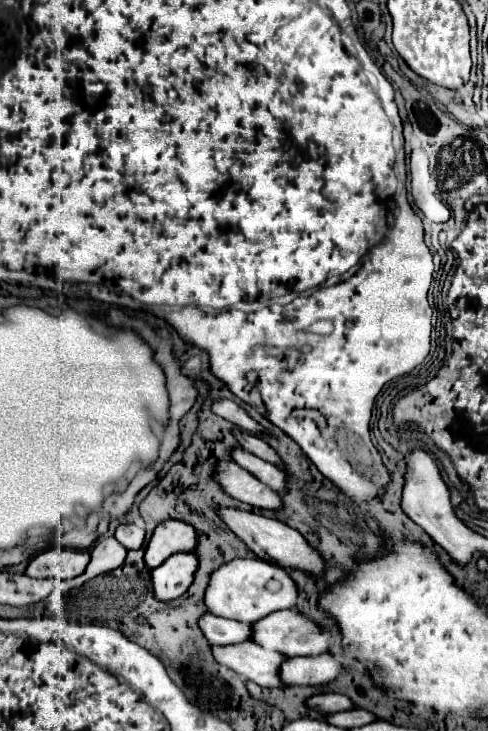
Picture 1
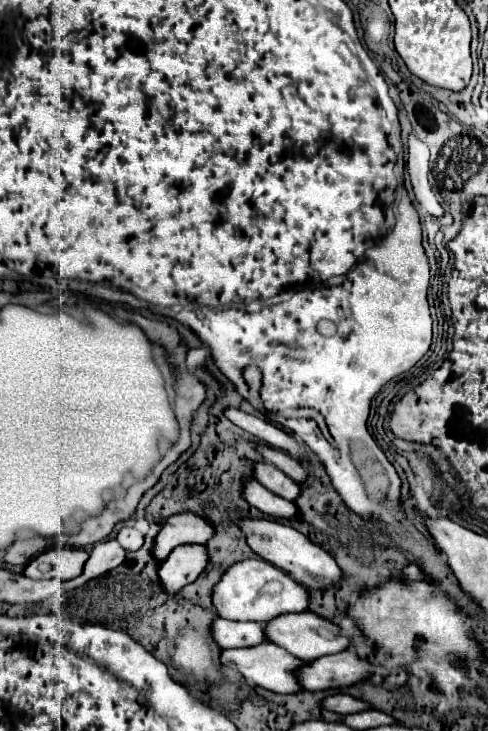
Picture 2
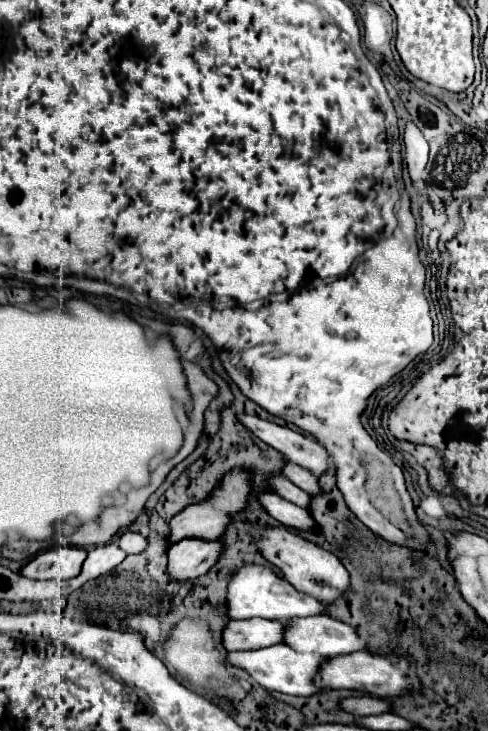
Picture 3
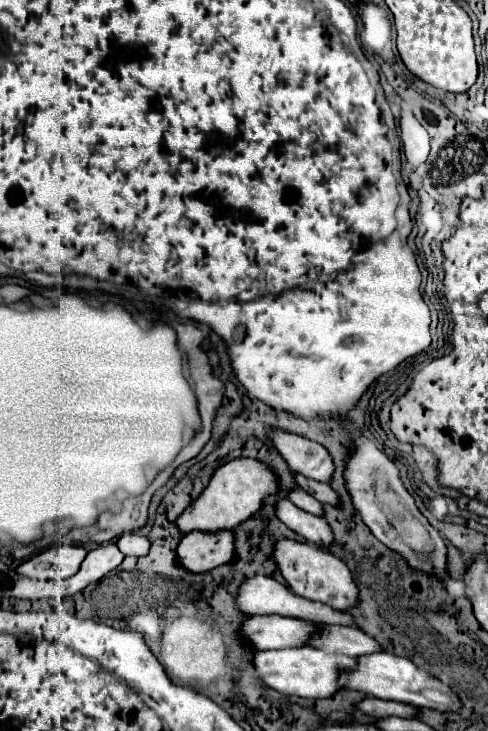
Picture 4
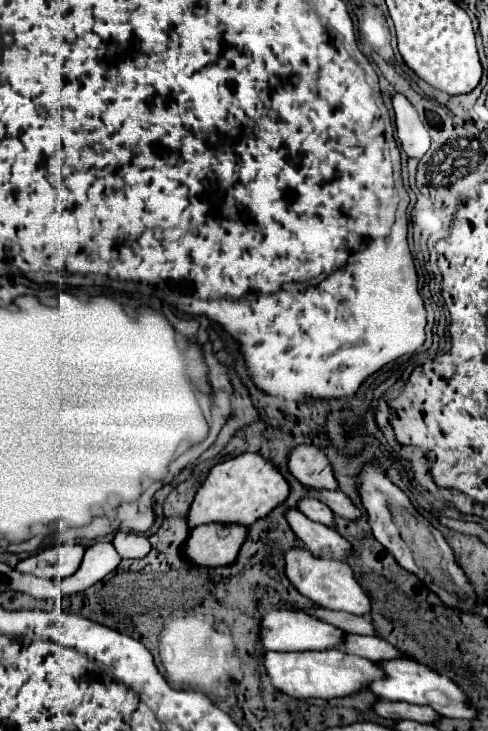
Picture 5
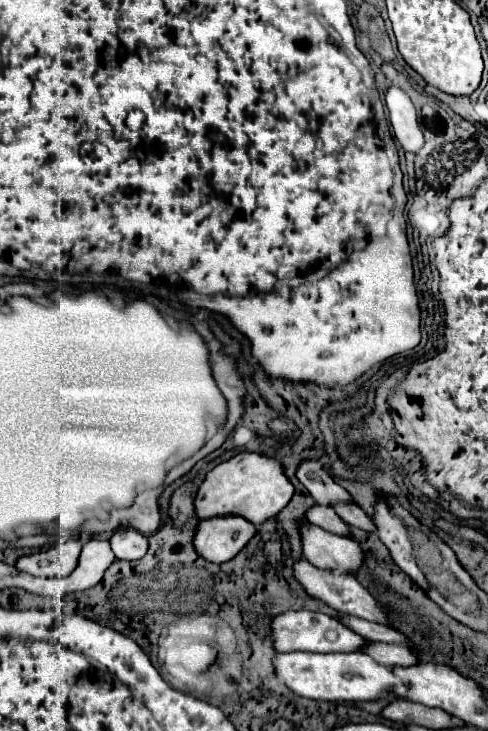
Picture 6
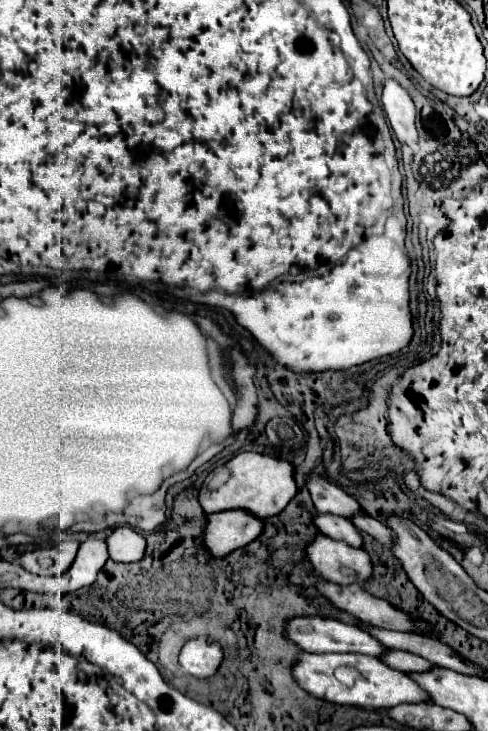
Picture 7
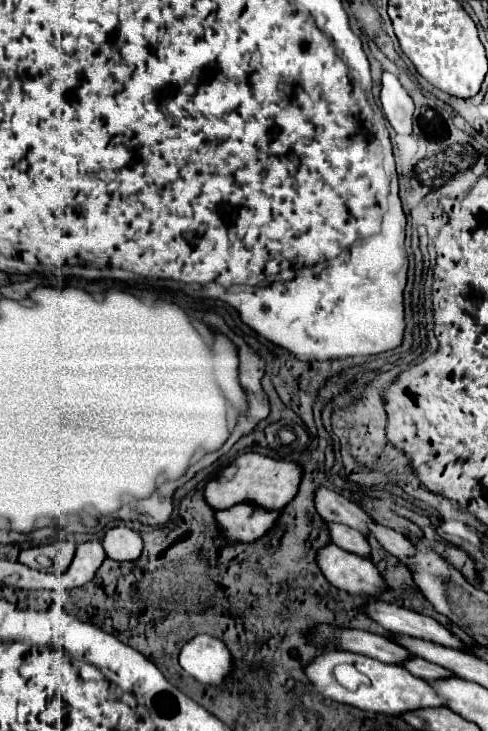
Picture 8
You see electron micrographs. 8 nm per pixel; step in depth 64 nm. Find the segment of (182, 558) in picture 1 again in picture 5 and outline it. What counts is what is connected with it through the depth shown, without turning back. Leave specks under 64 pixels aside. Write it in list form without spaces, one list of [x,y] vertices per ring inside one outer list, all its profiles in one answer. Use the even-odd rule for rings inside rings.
[[[204,524],[190,530],[184,554],[196,566],[226,566],[238,556],[246,538],[246,528],[238,524]]]

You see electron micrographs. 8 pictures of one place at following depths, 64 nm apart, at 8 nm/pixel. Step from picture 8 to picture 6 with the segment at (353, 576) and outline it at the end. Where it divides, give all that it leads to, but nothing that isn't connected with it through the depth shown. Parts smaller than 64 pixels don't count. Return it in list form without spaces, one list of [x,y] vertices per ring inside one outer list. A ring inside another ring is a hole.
[[[306,520],[300,522],[300,538],[304,544],[304,558],[318,568],[356,574],[364,562],[364,554],[356,540],[334,536],[332,532],[324,532],[324,528],[316,528]]]

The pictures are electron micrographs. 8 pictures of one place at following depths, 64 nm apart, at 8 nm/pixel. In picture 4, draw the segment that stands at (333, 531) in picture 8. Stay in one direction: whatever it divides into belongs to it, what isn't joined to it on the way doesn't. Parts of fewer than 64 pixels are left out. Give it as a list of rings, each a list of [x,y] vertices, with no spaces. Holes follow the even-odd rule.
[[[294,488],[288,492],[288,500],[292,504],[296,504],[298,508],[314,514],[314,516],[322,516],[322,504],[316,502],[316,498],[312,498],[308,492],[304,492],[302,488]]]

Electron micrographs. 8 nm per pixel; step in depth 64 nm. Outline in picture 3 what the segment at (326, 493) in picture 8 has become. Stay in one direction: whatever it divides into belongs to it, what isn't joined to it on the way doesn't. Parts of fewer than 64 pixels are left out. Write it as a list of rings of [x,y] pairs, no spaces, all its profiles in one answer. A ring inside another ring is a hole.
[[[238,414],[236,416],[242,426],[246,426],[254,436],[258,436],[268,446],[282,452],[282,456],[294,464],[300,464],[302,468],[308,468],[312,474],[320,476],[328,468],[328,454],[326,450],[316,444],[314,440],[302,436],[300,432],[294,432],[286,426],[278,426],[268,420],[260,420],[256,416]]]

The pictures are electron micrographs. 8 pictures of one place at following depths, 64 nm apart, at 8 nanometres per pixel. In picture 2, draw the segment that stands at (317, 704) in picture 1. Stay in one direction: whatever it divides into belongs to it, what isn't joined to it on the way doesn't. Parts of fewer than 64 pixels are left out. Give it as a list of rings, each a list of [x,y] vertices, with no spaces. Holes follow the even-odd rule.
[[[334,694],[334,696],[328,696],[326,700],[322,700],[322,708],[330,710],[330,712],[338,712],[338,714],[352,714],[352,712],[368,710],[370,706],[348,694]]]

